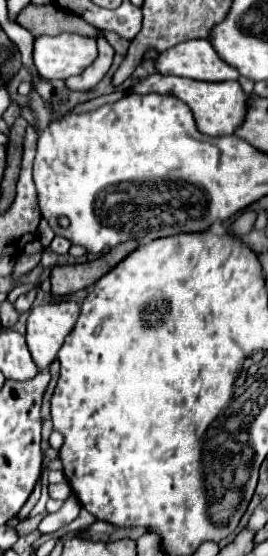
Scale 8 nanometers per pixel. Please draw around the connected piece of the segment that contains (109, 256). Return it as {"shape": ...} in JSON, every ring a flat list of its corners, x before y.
{"shape":[[126,241,122,245,116,245,108,253,104,253,100,259,94,259,90,263,56,265,50,273,52,293,54,295,70,295,70,293,76,293,80,289,92,287,102,277,102,273,108,273,110,267,120,263,136,247,138,247,136,241]]}

